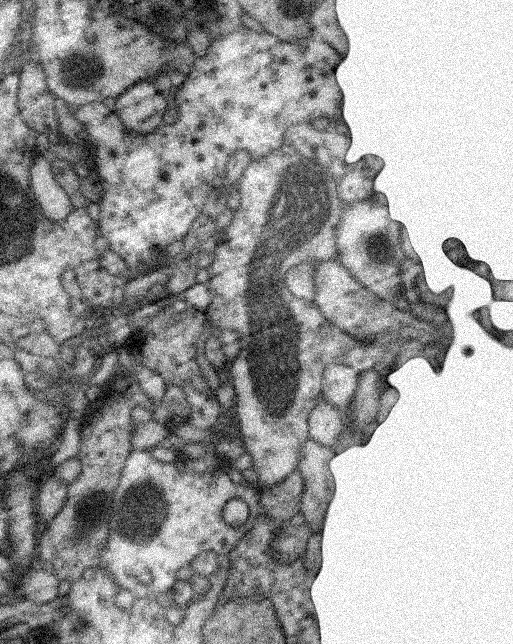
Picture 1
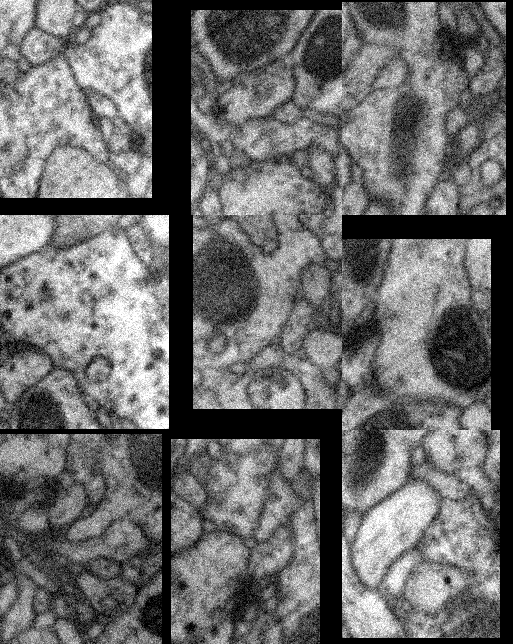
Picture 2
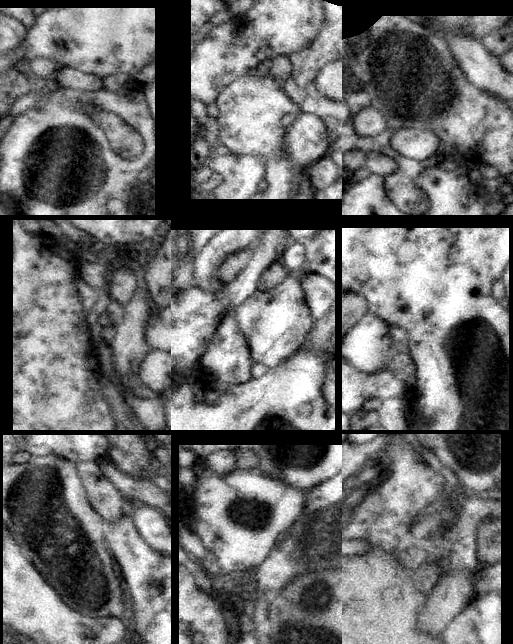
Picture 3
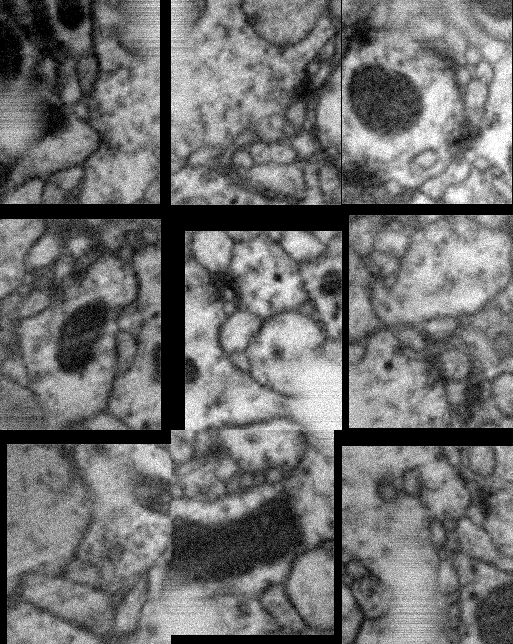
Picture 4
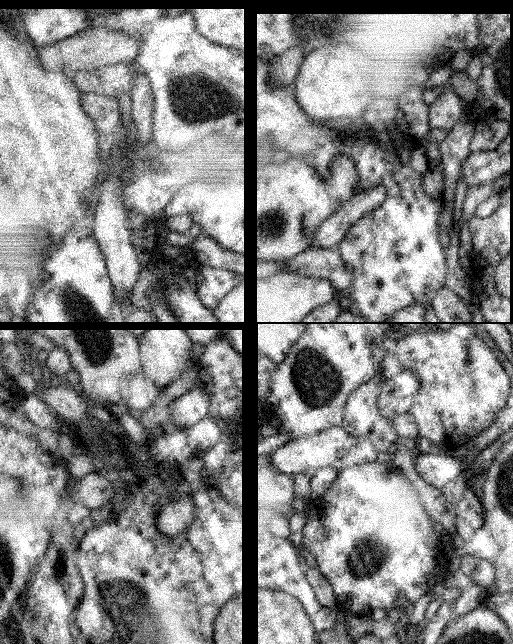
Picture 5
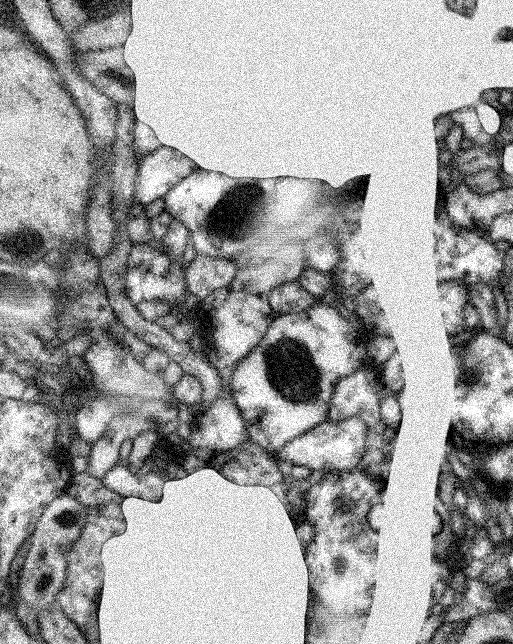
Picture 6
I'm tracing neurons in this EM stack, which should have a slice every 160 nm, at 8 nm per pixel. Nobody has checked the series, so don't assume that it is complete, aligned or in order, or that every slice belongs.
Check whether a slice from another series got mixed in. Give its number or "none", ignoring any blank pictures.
none

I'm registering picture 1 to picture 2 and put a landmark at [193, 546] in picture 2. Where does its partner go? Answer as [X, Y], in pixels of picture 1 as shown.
[125, 108]

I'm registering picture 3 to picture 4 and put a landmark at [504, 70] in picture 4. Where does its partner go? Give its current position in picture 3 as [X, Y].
[50, 40]

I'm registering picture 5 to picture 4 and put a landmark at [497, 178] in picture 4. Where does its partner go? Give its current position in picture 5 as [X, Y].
[490, 470]

